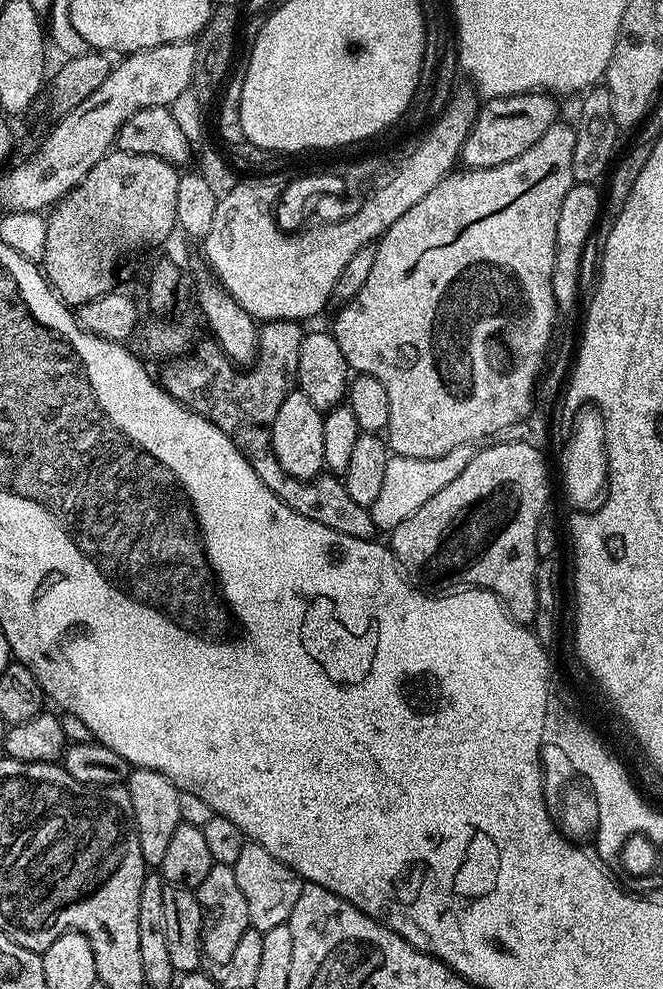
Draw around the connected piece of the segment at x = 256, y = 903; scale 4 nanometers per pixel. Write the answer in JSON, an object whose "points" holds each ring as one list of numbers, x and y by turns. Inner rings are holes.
{"points":[[245,842,242,846,242,854,238,854,238,862,232,865,232,869,238,878,238,887,242,889,242,894,246,894,249,925,256,931,265,933,274,930,274,926,287,924,290,910,294,910,294,902,298,902,298,894,302,887,302,881,295,870,274,858,274,854,270,854,270,850,266,850,261,844,251,842]]}

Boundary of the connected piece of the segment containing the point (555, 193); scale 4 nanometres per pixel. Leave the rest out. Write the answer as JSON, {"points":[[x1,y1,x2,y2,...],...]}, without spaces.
{"points":[[557,122,551,124,526,150,526,154,518,154,518,158,510,158,510,162,502,162,502,166,489,168,470,168,453,170,448,173,422,202,410,206,390,230,386,230,376,244,374,266,370,270,370,278,366,278,366,286,358,290,358,294,336,316,330,325,332,337,342,349,342,358,346,358,349,369,353,373,373,376,386,386,386,395,390,398,390,422,386,429,386,443,397,456,406,458,438,458,454,446,484,442,505,426,514,426,514,422,525,419,533,411,532,395,536,392,536,379,540,376,540,367,544,364,544,355,548,352,548,343,552,340,552,331,556,328,558,309,554,290,550,286,550,278,554,270,554,254,558,238,558,210,562,210,562,198,571,190,574,183,571,176,575,142,575,127,571,123]]}

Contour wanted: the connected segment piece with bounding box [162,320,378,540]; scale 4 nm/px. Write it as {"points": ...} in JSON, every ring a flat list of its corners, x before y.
{"points":[[270,320,259,329,259,334,260,354,256,363,247,370,238,370,237,365,220,351,220,347,215,342,207,342,208,344,198,345,193,356,185,355,184,363,182,363,183,360,169,363,172,365,165,370,164,380,162,376,164,391,173,396,175,400,185,404,187,408,197,412,199,416,205,416,207,420,214,422,214,426,218,426,218,430,222,430,222,434,226,434,226,438,230,438,230,442,234,442,234,446,238,446,238,450,250,462,254,474,258,474,258,478,262,478,265,486,283,504,290,506,290,510,294,510,314,522,322,522,322,526,330,526,330,530,338,530,338,534,350,534,350,538,362,538,363,540,373,539,377,535,378,529,372,521,371,511,358,506,358,502,354,502,354,498,350,498,350,494,346,494,343,479,332,474,321,474,312,480,299,480,286,474,286,470,282,470,272,449,272,423,274,414,278,414,278,406,282,406,282,402,288,397,289,392,293,391,296,384,298,350,302,350,305,329,295,320]]}

